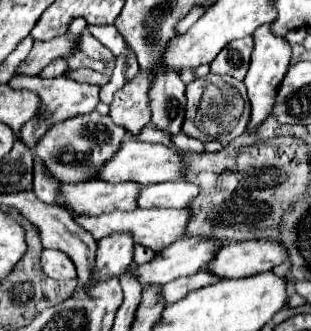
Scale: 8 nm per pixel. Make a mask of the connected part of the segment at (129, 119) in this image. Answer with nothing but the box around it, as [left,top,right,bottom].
[111,73,151,135]

